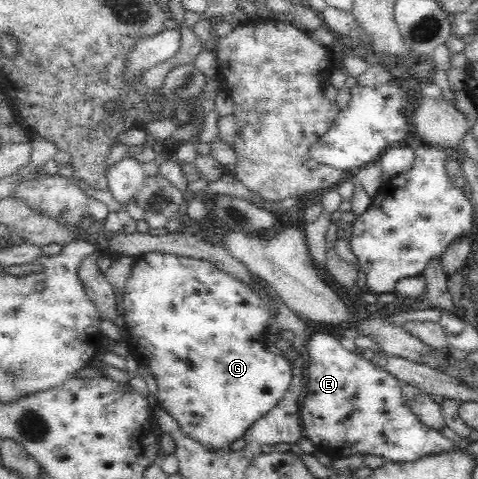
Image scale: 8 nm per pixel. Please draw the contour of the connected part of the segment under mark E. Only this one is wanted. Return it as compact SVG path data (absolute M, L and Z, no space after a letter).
M315 332L307 347L306 392L301 402L301 426L316 450L330 455L334 460L361 452L367 455L382 455L385 460L390 461L414 461L424 455L456 447L442 432L422 424L410 410L407 404L409 400L402 399L402 385L394 375L364 359L359 351L344 349L338 337L324 332Z

